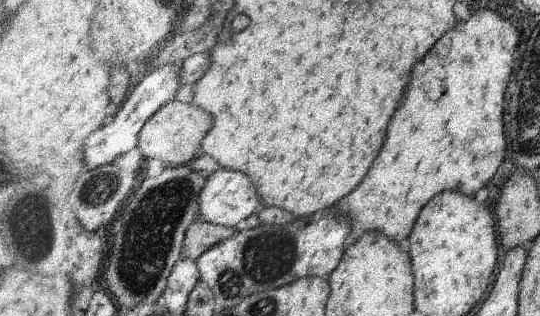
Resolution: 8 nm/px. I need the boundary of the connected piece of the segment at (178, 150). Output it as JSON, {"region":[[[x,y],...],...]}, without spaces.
{"region":[[[175,100],[166,103],[166,106],[146,123],[140,135],[138,148],[148,160],[160,159],[166,166],[190,164],[190,161],[195,160],[202,152],[202,143],[214,125],[215,118],[194,101],[182,103]]]}

